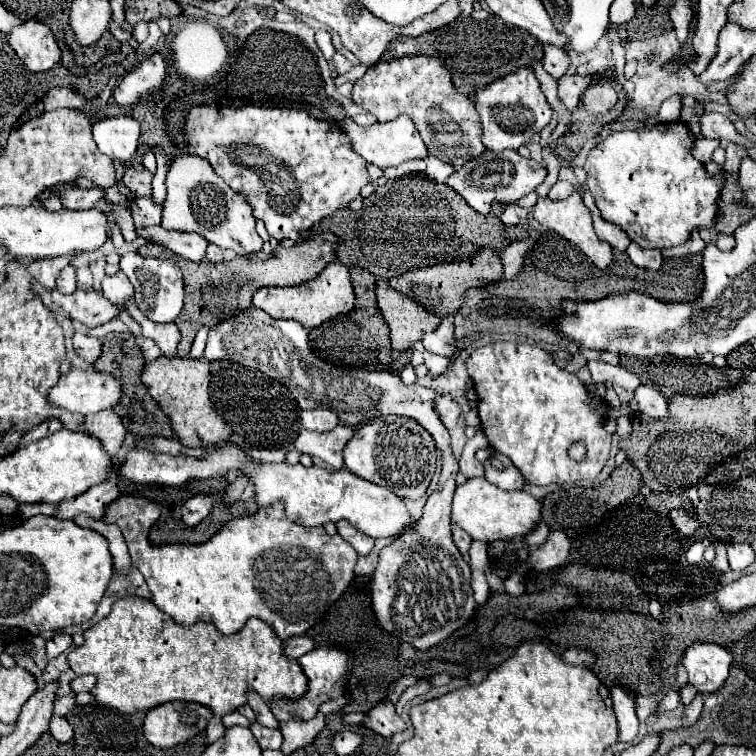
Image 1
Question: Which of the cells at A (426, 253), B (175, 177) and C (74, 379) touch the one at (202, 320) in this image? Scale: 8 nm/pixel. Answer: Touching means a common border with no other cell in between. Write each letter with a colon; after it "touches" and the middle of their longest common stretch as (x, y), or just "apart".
A: touches (334, 235)
B: touches (249, 253)
C: apart

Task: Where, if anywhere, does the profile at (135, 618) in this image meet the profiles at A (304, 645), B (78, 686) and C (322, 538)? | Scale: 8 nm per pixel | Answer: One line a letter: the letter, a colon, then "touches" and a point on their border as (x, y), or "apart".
A: touches (284, 655)
B: touches (89, 674)
C: touches (214, 625)

